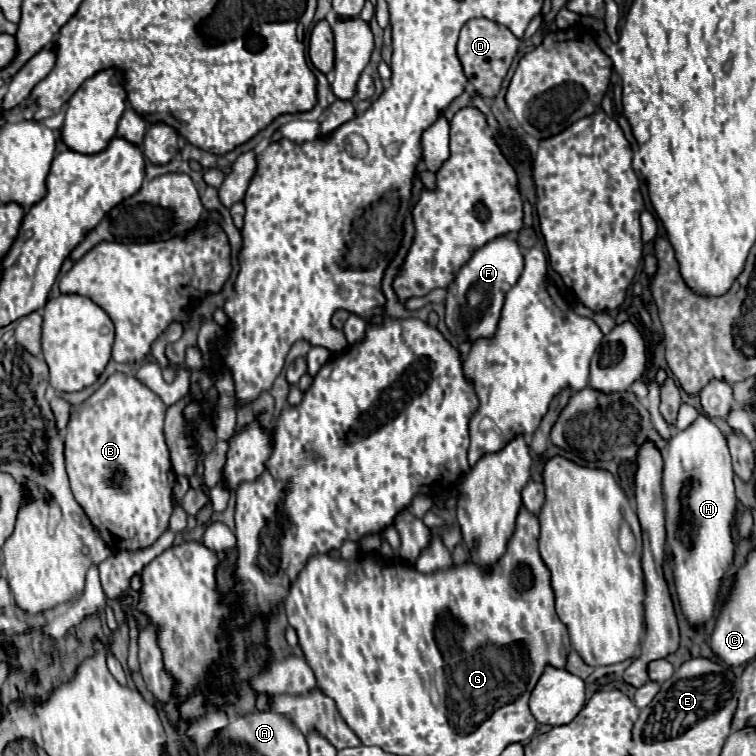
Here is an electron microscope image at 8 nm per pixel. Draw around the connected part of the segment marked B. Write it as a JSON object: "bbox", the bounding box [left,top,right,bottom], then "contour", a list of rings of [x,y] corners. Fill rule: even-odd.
{"bbox":[63,373,176,551],"contour":[[[124,373],[110,375],[92,397],[72,407],[68,427],[63,432],[65,465],[72,493],[112,551],[136,551],[148,547],[168,529],[168,519],[172,513],[170,495],[176,475],[170,465],[162,431],[164,413],[166,405],[160,397],[134,375]]]}

